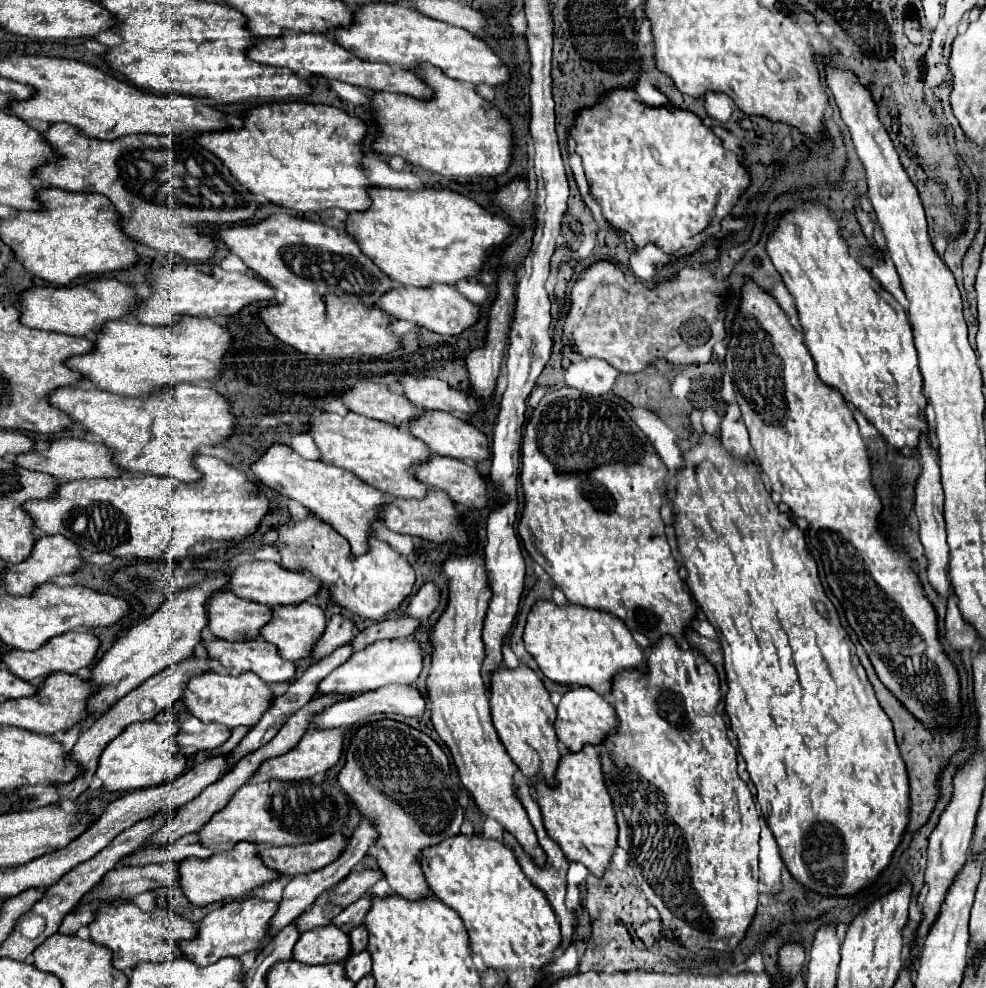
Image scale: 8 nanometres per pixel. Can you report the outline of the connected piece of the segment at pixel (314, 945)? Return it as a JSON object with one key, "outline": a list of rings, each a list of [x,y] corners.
{"outline":[[[335,925],[315,927],[301,933],[299,943],[295,943],[293,959],[307,965],[337,963],[349,955],[349,937]]]}

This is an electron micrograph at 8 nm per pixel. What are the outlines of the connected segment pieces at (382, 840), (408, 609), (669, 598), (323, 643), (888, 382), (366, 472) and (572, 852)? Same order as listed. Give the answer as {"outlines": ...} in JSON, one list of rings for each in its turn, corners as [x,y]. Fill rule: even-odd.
{"outlines":[[[[379,719],[365,725],[359,725],[351,735],[345,765],[339,771],[339,787],[353,801],[359,815],[363,819],[371,819],[375,823],[375,831],[379,831],[379,839],[375,839],[377,847],[377,865],[385,875],[387,883],[395,893],[407,899],[419,899],[429,893],[429,885],[419,867],[419,851],[431,845],[441,843],[443,839],[457,835],[463,823],[463,809],[459,805],[459,787],[451,781],[449,759],[443,749],[423,731],[409,727],[407,723],[399,723],[393,719]]],[[[425,583],[417,593],[413,593],[407,599],[403,615],[413,619],[427,619],[437,607],[437,601],[439,601],[439,589],[433,583]]],[[[563,387],[563,397],[559,391],[555,395],[557,397],[553,397],[549,401],[549,407],[541,415],[539,415],[539,409],[533,409],[529,423],[525,425],[525,435],[523,435],[523,445],[521,445],[521,487],[523,487],[523,495],[525,495],[525,507],[523,507],[517,531],[523,539],[525,549],[529,551],[533,561],[537,561],[549,573],[553,583],[565,593],[565,597],[571,603],[609,611],[609,613],[617,615],[619,619],[623,619],[629,629],[643,633],[649,641],[657,641],[661,635],[673,635],[677,641],[681,641],[683,629],[689,625],[689,621],[695,615],[695,607],[691,603],[689,591],[685,589],[685,585],[679,577],[679,569],[677,569],[675,559],[669,557],[671,549],[669,549],[667,535],[665,535],[665,523],[659,515],[661,495],[657,491],[657,485],[659,483],[665,485],[667,467],[663,467],[661,459],[657,461],[657,457],[659,457],[657,451],[649,443],[649,439],[643,435],[643,431],[639,431],[639,427],[633,423],[633,419],[629,417],[625,407],[615,405],[613,401],[603,399],[603,397],[591,397],[591,395],[581,393],[579,389],[571,389],[571,387]]],[[[333,615],[321,635],[319,641],[315,641],[315,651],[305,659],[307,663],[313,663],[315,659],[323,659],[323,655],[331,655],[335,647],[341,647],[353,639],[353,623],[345,615]]],[[[805,201],[801,207],[785,211],[777,219],[777,227],[767,239],[767,255],[779,271],[787,291],[795,299],[805,345],[823,383],[839,389],[843,397],[853,403],[897,451],[905,445],[915,451],[919,435],[923,433],[927,401],[923,397],[919,357],[913,345],[909,317],[895,297],[871,275],[871,271],[849,253],[849,245],[845,243],[827,205],[819,201]]],[[[323,411],[319,415],[313,415],[313,419],[309,421],[307,435],[311,435],[311,439],[315,441],[325,463],[355,473],[367,485],[383,493],[405,499],[421,499],[427,491],[427,485],[413,477],[411,465],[417,461],[425,461],[431,451],[423,441],[415,439],[403,427],[369,419],[351,411],[347,415]]],[[[583,745],[583,749],[577,753],[567,751],[561,755],[555,781],[557,785],[547,785],[539,777],[533,779],[543,825],[551,839],[559,843],[569,861],[583,863],[593,875],[601,877],[613,855],[613,847],[617,845],[617,823],[595,747]]]]}

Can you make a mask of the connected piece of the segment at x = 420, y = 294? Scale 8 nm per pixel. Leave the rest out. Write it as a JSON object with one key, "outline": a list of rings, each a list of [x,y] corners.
{"outline":[[[435,283],[435,287],[393,287],[391,291],[387,291],[387,295],[381,295],[377,307],[389,317],[407,319],[441,335],[459,335],[459,331],[471,327],[479,315],[479,307],[475,303],[465,299],[451,285],[443,283]]]}

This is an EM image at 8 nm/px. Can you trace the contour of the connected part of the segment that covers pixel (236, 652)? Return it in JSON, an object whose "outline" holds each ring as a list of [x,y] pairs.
{"outline":[[[211,639],[201,641],[207,657],[221,663],[231,675],[239,675],[241,671],[253,671],[265,683],[283,683],[293,681],[295,663],[281,659],[277,647],[267,641],[239,641],[231,643],[225,639]]]}

